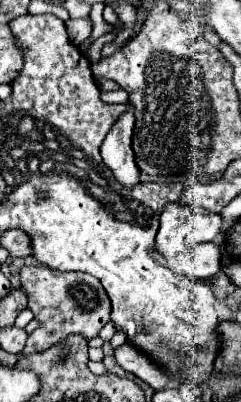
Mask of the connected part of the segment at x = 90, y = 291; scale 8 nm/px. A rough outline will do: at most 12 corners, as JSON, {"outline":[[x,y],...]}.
{"outline":[[26,266],[28,308],[42,322],[24,356],[110,320],[96,276]]}

